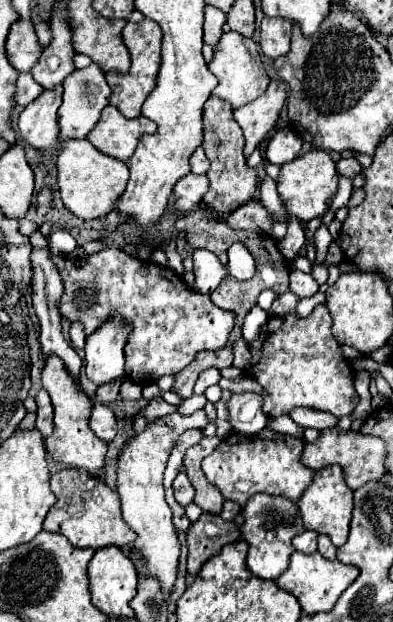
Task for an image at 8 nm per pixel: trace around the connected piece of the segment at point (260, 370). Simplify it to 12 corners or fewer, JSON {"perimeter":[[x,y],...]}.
{"perimeter":[[328,308],[270,316],[244,374],[262,412],[354,412]]}

